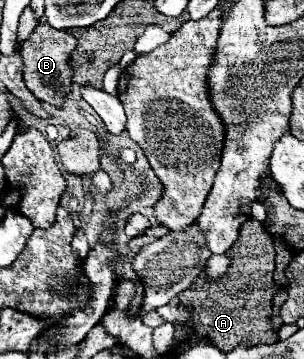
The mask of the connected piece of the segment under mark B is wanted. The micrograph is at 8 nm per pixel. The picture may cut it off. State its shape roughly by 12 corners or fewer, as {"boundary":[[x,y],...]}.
{"boundary":[[46,21],[20,45],[26,87],[62,107],[78,41]]}

